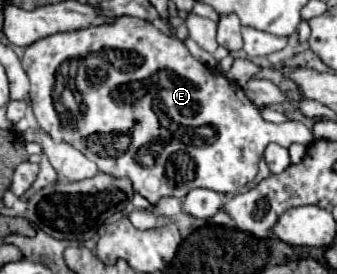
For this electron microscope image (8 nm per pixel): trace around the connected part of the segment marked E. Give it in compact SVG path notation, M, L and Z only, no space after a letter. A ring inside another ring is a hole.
M122 18L112 26L94 26L94 28L86 28L86 30L48 36L48 38L44 38L44 40L40 40L40 42L26 48L26 52L22 56L22 66L24 66L24 70L30 78L30 100L32 100L32 110L34 110L34 116L38 120L38 126L52 140L68 142L70 146L80 150L84 156L88 156L92 162L96 162L102 172L106 172L110 176L130 178L132 184L134 184L134 190L138 194L142 194L144 198L148 198L152 204L158 202L158 198L162 198L162 196L184 198L194 188L210 188L210 190L220 192L220 194L236 192L238 188L242 188L242 186L246 186L248 182L254 180L254 176L258 172L258 162L262 158L262 152L264 152L266 144L280 142L284 148L288 148L292 142L308 146L314 140L312 132L302 122L284 122L284 124L266 122L260 114L260 108L246 96L246 92L238 84L230 84L214 68L208 68L208 66L200 64L196 58L190 56L190 52L186 50L186 46L180 40L174 40L174 38L162 34L158 28L154 28L150 22L144 22L144 20ZM66 60L76 60L78 68L60 68L62 62L66 62Z

